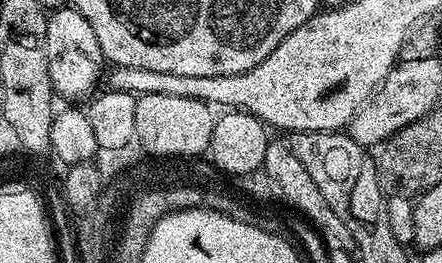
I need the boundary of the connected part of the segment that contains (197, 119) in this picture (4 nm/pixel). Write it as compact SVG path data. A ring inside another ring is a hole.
M146 94L139 97L134 106L134 126L136 127L136 140L141 144L147 155L152 158L158 156L174 156L173 158L196 158L208 152L208 143L216 125L216 116L213 109L203 100L194 98L178 98L174 94Z

